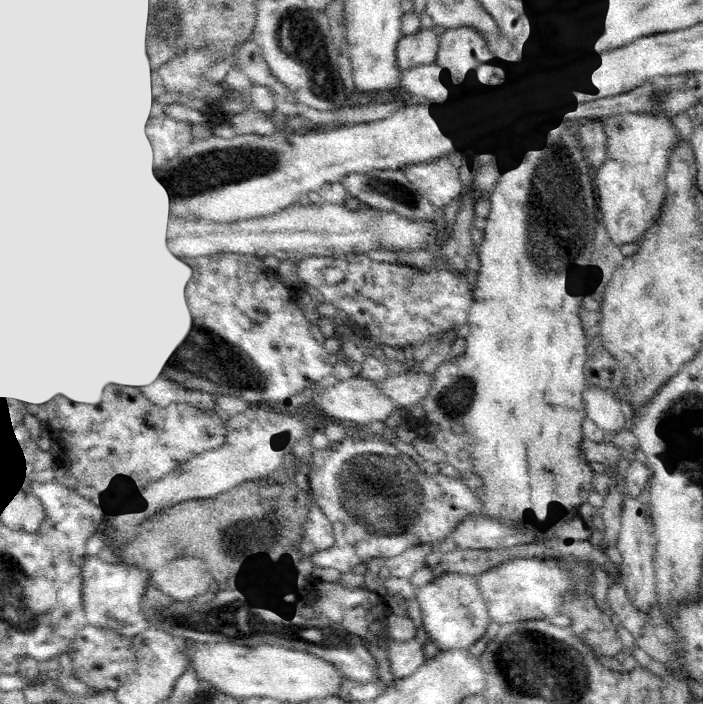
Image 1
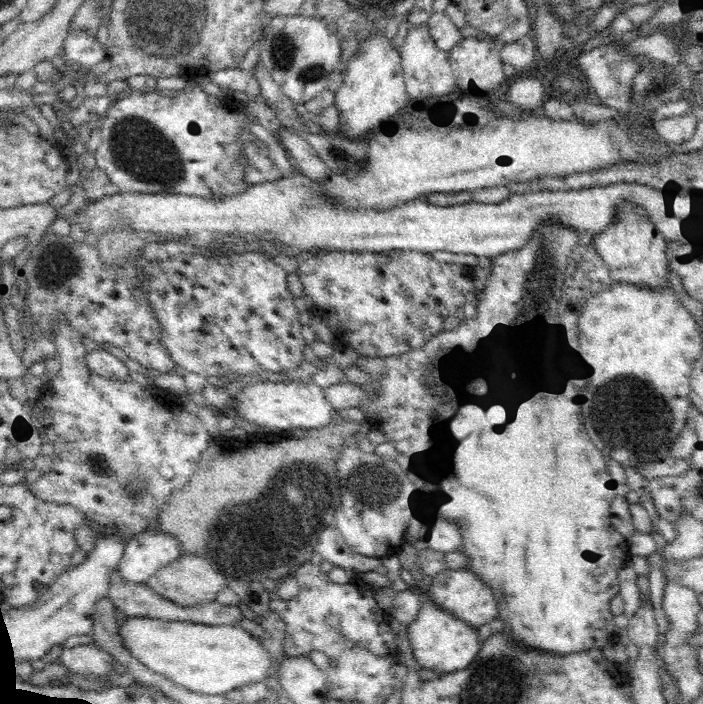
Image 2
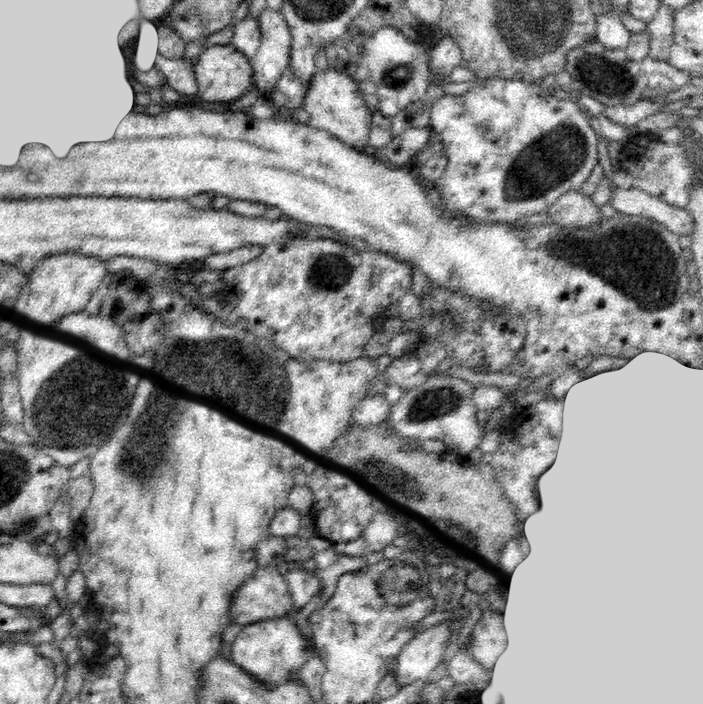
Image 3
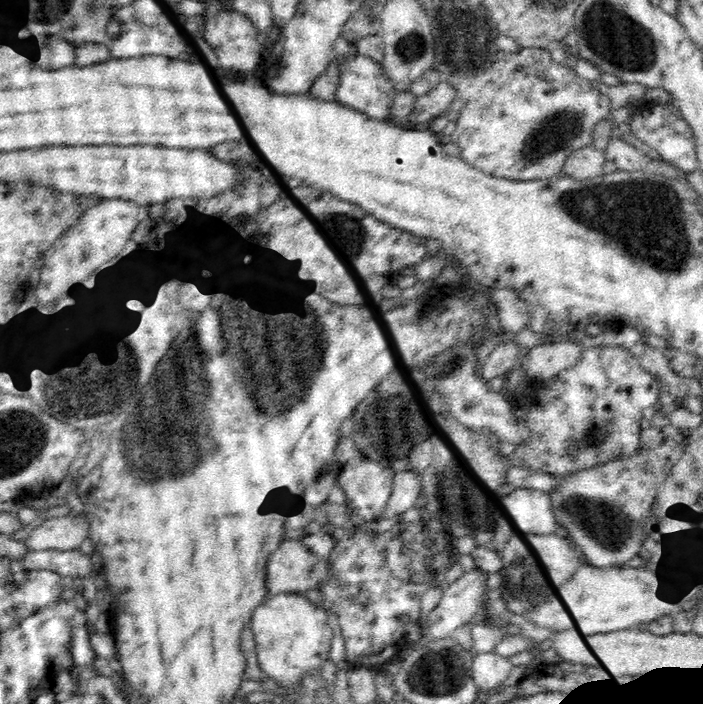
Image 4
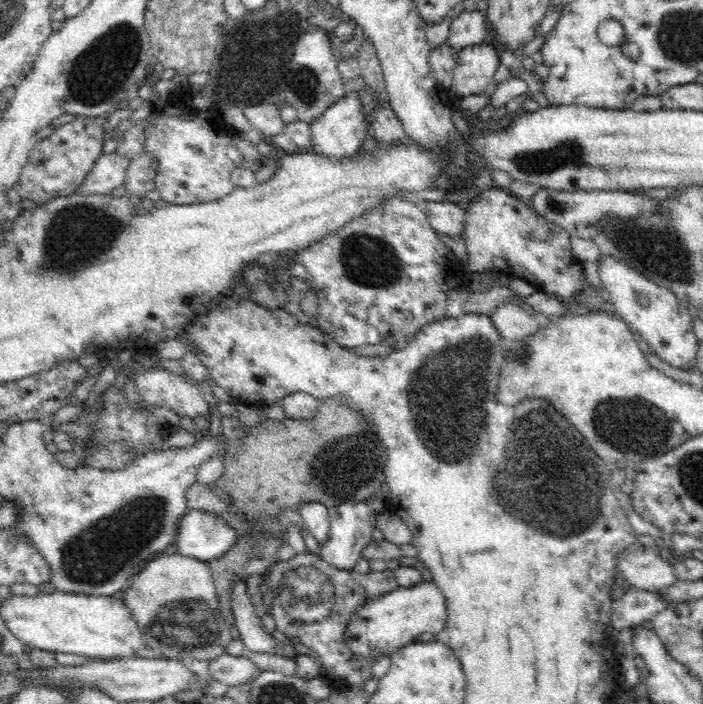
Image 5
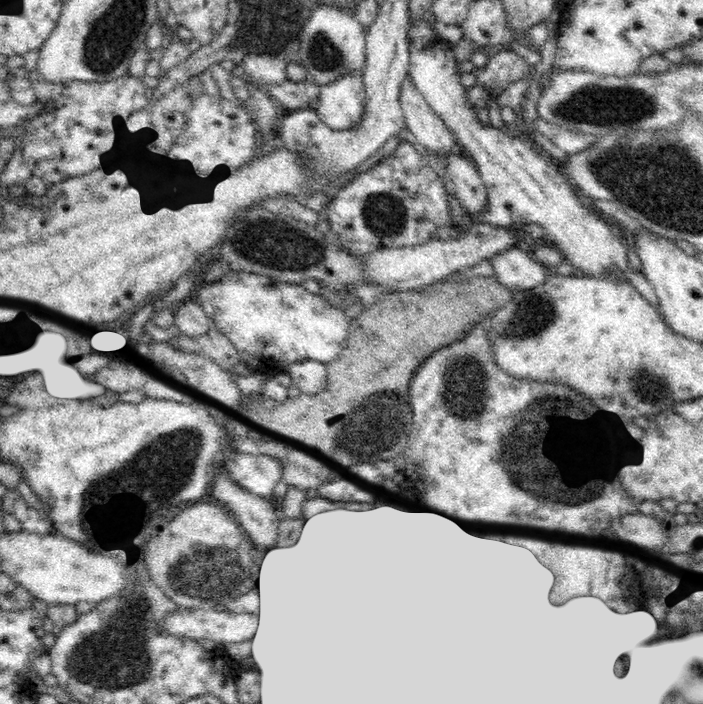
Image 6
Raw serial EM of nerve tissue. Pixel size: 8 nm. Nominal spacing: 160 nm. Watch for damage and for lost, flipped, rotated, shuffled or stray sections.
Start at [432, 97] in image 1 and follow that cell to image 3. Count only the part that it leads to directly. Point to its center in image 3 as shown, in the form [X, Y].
[273, 57]

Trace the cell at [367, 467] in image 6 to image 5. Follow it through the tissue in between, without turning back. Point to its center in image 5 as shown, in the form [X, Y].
[352, 524]

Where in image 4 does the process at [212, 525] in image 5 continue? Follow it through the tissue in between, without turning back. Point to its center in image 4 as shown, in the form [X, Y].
[528, 512]

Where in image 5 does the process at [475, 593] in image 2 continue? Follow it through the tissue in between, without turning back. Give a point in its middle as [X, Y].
[379, 629]

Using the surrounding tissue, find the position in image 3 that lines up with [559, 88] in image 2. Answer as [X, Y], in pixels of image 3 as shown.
[140, 94]

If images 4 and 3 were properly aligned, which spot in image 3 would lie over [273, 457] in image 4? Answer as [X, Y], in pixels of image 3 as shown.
[257, 487]

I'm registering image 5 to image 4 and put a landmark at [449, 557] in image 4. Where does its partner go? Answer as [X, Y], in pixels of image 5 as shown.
[276, 598]

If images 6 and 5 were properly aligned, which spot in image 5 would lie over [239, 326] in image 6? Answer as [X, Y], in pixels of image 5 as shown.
[224, 359]

